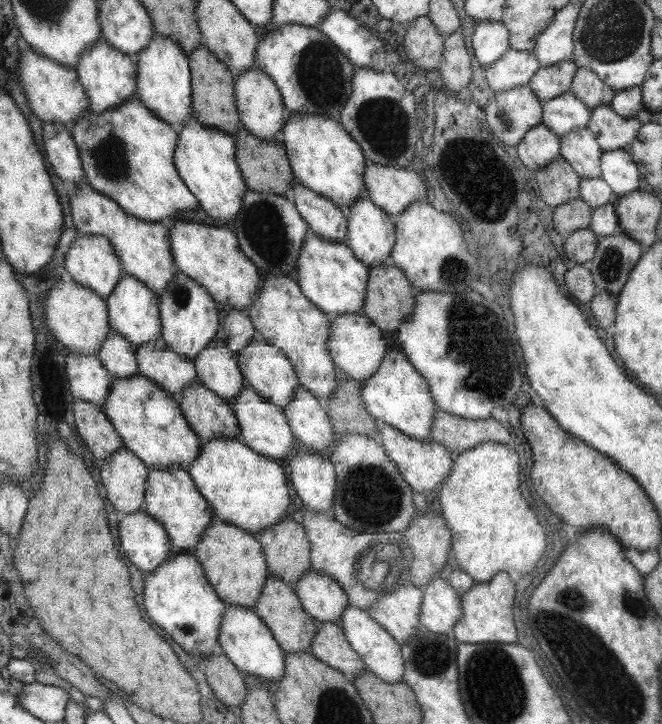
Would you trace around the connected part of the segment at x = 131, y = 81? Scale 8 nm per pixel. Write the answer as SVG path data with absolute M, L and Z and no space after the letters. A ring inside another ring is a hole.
M103 37L81 51L81 55L77 59L77 67L73 69L85 89L89 100L88 110L91 113L101 113L107 109L113 109L123 103L125 99L136 96L137 74L134 59L107 44Z

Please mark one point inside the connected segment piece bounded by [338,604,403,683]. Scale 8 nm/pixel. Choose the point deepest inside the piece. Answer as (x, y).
(380, 653)

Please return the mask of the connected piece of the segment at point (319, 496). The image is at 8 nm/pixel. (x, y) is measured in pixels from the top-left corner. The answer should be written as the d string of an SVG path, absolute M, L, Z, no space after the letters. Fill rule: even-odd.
M299 450L285 466L303 506L315 513L331 513L337 486L334 465L317 453Z

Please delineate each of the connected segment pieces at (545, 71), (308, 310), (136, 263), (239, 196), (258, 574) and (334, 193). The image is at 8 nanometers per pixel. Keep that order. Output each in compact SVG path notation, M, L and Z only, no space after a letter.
M573 60L539 67L527 85L539 100L551 100L570 90L574 72L577 70L578 66L573 63Z
M285 275L267 276L267 279L263 279L257 297L244 313L250 318L256 334L263 338L265 344L282 350L294 367L298 384L313 393L323 408L328 408L338 382L333 373L334 362L326 348L330 322L335 316L323 313L311 304L311 301L303 296L294 277Z
M83 180L75 186L69 204L71 218L78 233L107 237L114 246L125 275L139 279L147 288L155 291L155 294L163 292L176 270L174 257L171 256L170 225L167 222L143 221L129 215L114 200L95 191Z
M187 120L187 123L183 123L183 128L178 131L174 166L183 184L194 194L198 208L207 216L222 222L235 219L239 207L243 204L243 195L248 190L235 160L236 147L233 136L223 134L195 120Z
M213 518L192 553L202 565L206 579L214 587L217 596L226 605L254 608L269 575L265 554L256 536L235 525Z
M293 113L283 123L278 139L286 149L295 183L327 197L344 211L353 205L359 199L359 195L365 191L363 171L365 171L366 158L363 156L362 147L342 128L339 120L315 113Z

